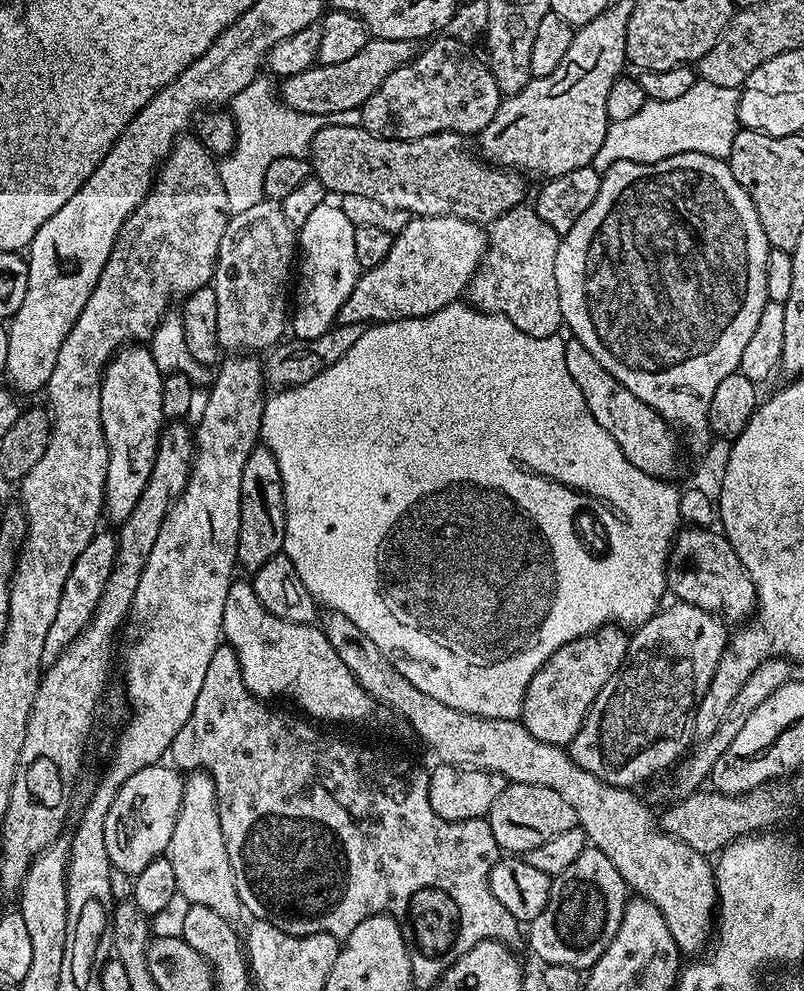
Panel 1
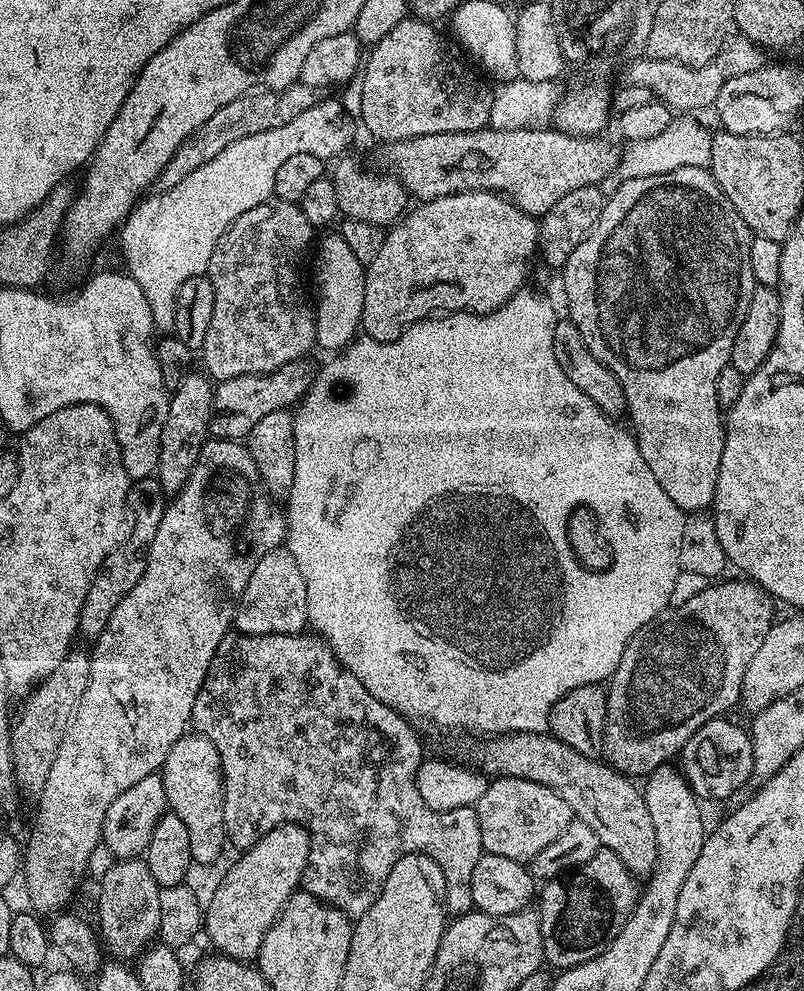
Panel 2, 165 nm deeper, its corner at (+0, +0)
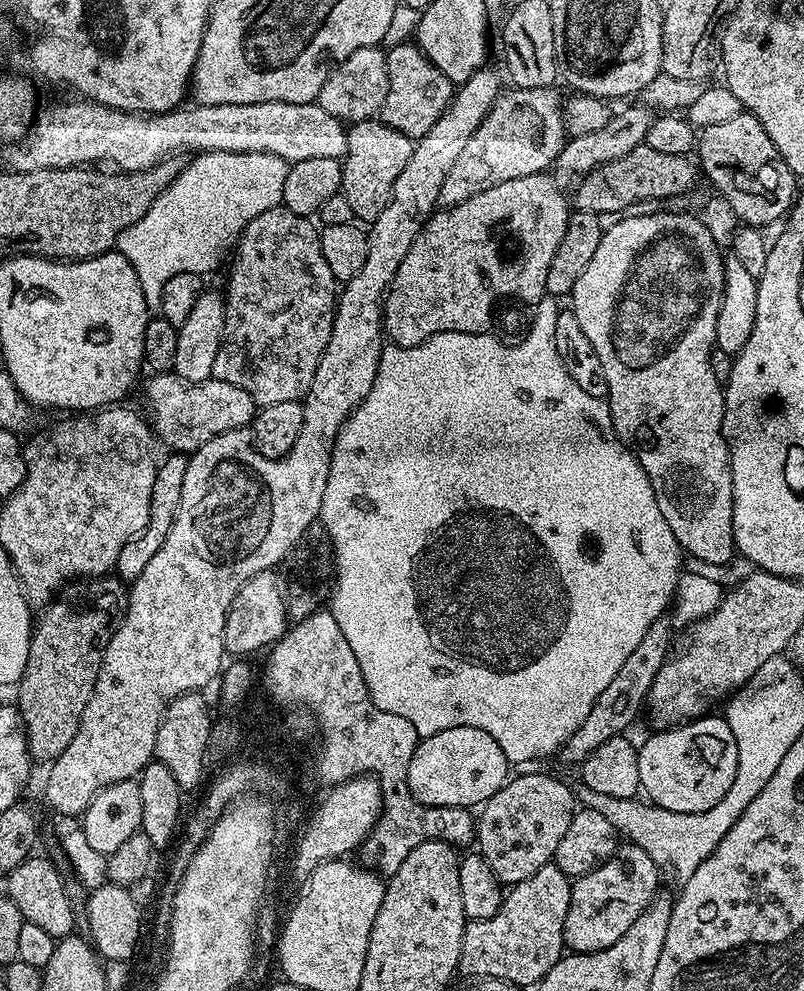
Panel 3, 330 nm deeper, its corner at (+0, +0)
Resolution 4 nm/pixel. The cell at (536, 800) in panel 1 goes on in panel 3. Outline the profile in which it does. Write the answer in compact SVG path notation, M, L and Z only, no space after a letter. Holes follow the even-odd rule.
M547 771L525 776L513 775L507 784L498 790L479 809L476 820L475 843L480 855L490 862L490 870L501 882L511 886L530 878L542 866L553 863L558 842L566 835L570 818L578 810L572 789Z

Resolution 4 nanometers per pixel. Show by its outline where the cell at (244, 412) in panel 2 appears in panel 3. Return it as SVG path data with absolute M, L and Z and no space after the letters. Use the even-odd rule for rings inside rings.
M172 372L152 374L149 377L148 385L146 385L147 380L143 385L143 388L145 387L144 400L148 403L147 419L150 421L155 439L159 443L161 440L166 447L172 448L168 450L176 454L194 453L202 446L206 446L206 442L210 442L218 434L226 434L235 428L248 428L258 411L254 398L250 398L250 394L246 394L246 390L242 386L230 386L230 382L222 382L213 378L190 384Z

